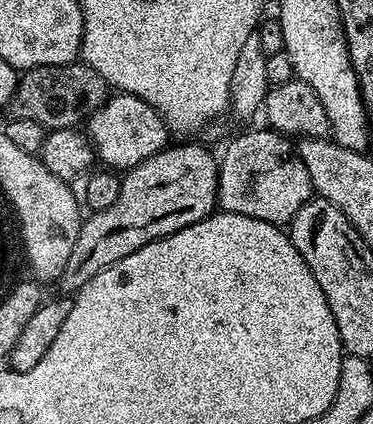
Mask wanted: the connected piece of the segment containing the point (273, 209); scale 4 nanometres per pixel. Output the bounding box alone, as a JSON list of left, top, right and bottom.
[218,127,313,226]

